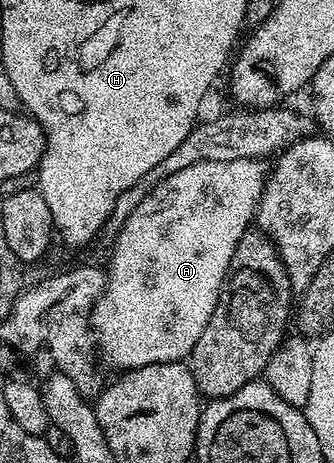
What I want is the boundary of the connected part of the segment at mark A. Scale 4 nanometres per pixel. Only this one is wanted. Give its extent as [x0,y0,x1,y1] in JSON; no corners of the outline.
[90,159,268,370]

